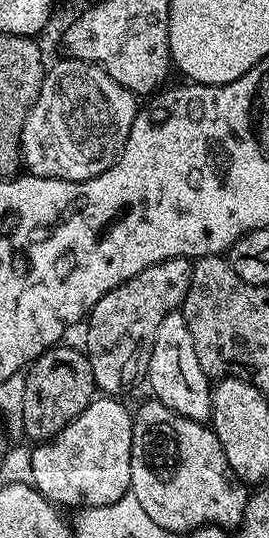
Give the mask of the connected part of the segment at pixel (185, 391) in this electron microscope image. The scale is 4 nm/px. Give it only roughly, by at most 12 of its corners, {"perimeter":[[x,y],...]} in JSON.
{"perimeter":[[184,312],[159,323],[147,382],[187,419],[213,416]]}

